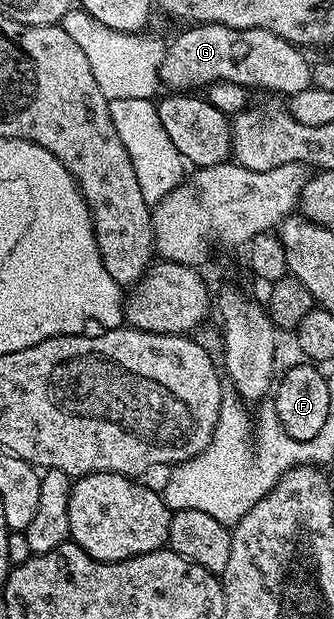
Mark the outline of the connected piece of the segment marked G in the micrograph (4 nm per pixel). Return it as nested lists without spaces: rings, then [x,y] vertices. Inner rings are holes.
[[[199,24],[196,26],[186,27],[186,32],[181,32],[172,41],[168,41],[165,49],[165,57],[162,60],[160,83],[169,90],[205,90],[211,84],[219,84],[221,82],[229,82],[241,85],[243,88],[256,90],[256,88],[266,88],[269,92],[282,92],[285,98],[299,94],[300,91],[307,90],[311,87],[313,82],[313,70],[311,67],[311,60],[304,56],[302,49],[291,43],[290,40],[279,38],[275,34],[271,34],[271,30],[263,30],[262,28],[228,28],[222,24]]]

